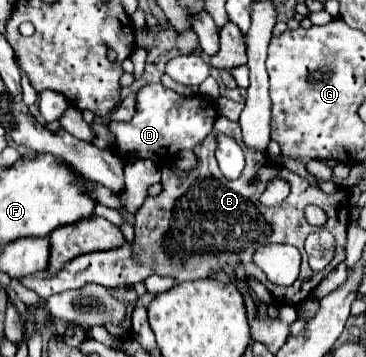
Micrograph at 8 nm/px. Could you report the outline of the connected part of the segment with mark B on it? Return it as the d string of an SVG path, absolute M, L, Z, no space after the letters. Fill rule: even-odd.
M218 116L214 130L204 138L202 146L194 148L194 154L198 158L196 166L188 172L178 170L178 166L164 166L162 168L162 192L158 196L148 196L140 210L136 212L136 238L134 244L124 244L116 250L106 252L90 252L82 254L78 258L72 258L64 264L64 268L58 274L38 272L28 274L20 278L20 284L28 290L34 290L40 298L48 298L66 290L78 290L90 282L102 284L102 286L130 286L136 282L146 280L150 274L170 276L178 282L186 280L198 280L208 278L210 270L220 272L222 266L230 264L236 268L238 262L244 264L248 276L256 276L260 282L266 284L266 288L272 292L276 300L282 300L282 304L296 306L298 302L304 302L312 296L314 288L332 272L336 266L344 260L344 244L346 244L346 230L350 222L350 190L346 186L336 186L334 194L324 194L318 186L308 182L306 178L282 168L280 164L272 162L266 154L256 152L252 148L244 146L246 154L246 168L238 180L226 180L218 168L218 162L214 158L214 136L216 132L224 132L228 136L234 136L242 144L242 134L238 122L228 120L226 116ZM280 176L286 178L292 186L290 196L274 208L268 208L260 204L260 194L264 192L270 178ZM254 180L254 184L248 184ZM308 204L320 206L328 220L328 230L336 238L336 256L332 264L324 272L312 272L308 266L304 240L310 232L316 230L316 226L310 226L304 218L304 208ZM280 242L280 244L292 244L302 254L302 270L298 280L284 288L278 284L272 284L266 274L254 266L252 256L258 246Z

